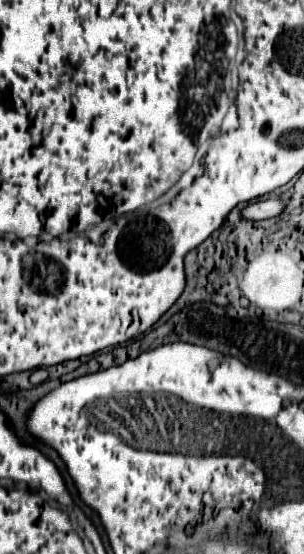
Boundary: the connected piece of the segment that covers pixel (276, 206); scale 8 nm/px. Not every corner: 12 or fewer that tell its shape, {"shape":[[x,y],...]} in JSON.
{"shape":[[278,198],[248,204],[240,214],[244,220],[278,216],[286,202]]}

